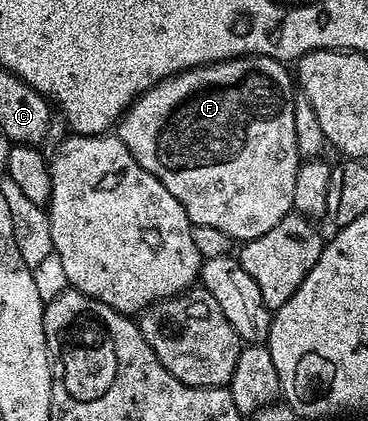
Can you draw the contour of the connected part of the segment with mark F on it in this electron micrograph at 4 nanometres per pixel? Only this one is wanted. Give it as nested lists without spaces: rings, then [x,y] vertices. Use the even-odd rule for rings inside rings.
[[[247,55],[244,57],[231,57],[228,61],[213,61],[211,65],[198,65],[194,69],[186,69],[183,73],[175,73],[172,77],[165,77],[159,85],[153,85],[148,91],[138,94],[137,99],[126,108],[125,113],[122,114],[120,120],[116,125],[116,136],[125,143],[128,151],[136,159],[136,163],[140,163],[140,167],[144,167],[152,175],[156,175],[160,179],[160,183],[164,183],[164,187],[168,187],[168,191],[172,191],[172,195],[180,203],[180,207],[184,207],[184,211],[188,215],[191,226],[203,225],[204,227],[216,227],[216,231],[224,231],[224,235],[228,235],[231,242],[245,243],[256,239],[260,235],[264,235],[264,231],[272,231],[272,227],[276,227],[276,223],[280,223],[280,219],[284,219],[294,207],[294,200],[292,199],[292,191],[296,188],[296,171],[300,164],[298,156],[298,148],[296,147],[296,127],[292,120],[292,111],[294,110],[294,94],[296,92],[295,82],[292,80],[292,73],[290,73],[283,62],[276,60],[275,57],[255,57]]]

